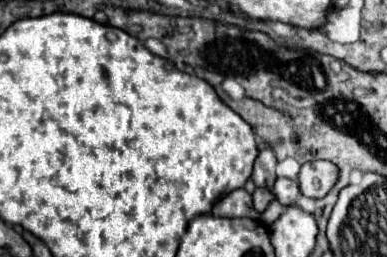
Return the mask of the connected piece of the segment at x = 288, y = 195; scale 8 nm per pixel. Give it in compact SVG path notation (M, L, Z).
M277 177L271 191L275 193L277 201L279 201L281 205L285 205L285 207L287 207L287 205L295 205L295 203L297 203L297 197L301 195L297 181L285 179L285 177Z

